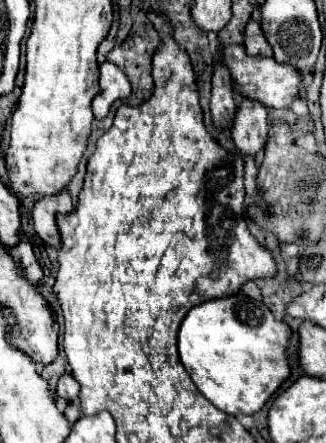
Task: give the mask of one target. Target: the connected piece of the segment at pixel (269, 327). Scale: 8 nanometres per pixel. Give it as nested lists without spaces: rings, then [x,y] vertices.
[[[236,292],[226,298],[202,302],[188,310],[178,330],[178,352],[196,388],[216,408],[220,408],[226,414],[254,414],[290,376],[290,366],[286,360],[286,346],[290,342],[290,336],[290,326],[276,320],[274,314],[262,302],[256,302],[242,292]]]

